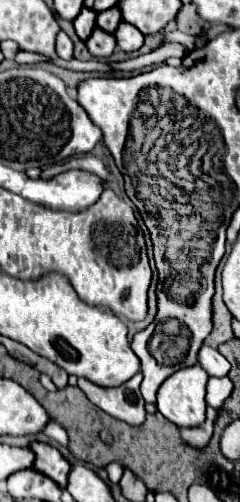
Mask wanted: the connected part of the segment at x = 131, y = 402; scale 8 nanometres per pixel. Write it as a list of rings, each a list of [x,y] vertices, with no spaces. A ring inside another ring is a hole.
[[[137,374],[121,386],[101,388],[85,378],[79,378],[79,388],[103,412],[109,412],[111,416],[125,420],[131,426],[141,426],[145,422],[145,414],[147,414],[145,400],[141,400],[141,392],[139,392],[141,380],[143,380],[143,376]]]

